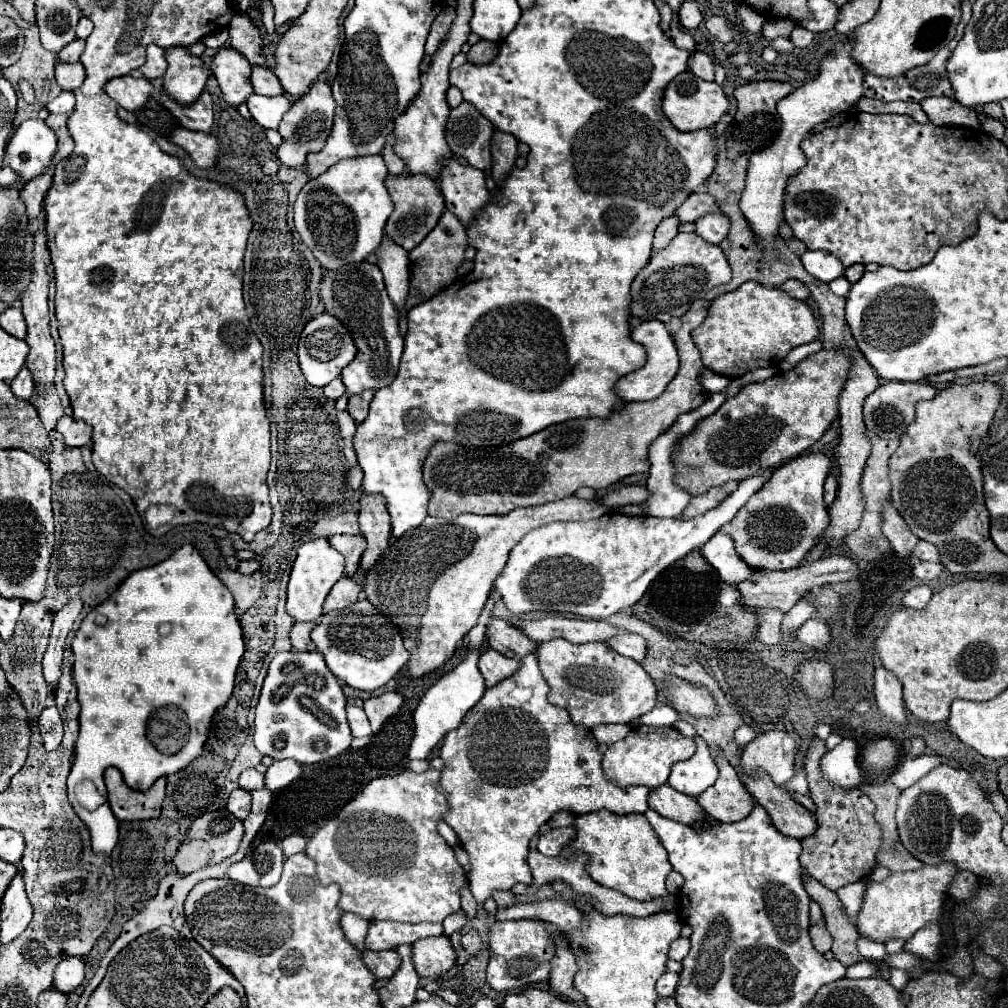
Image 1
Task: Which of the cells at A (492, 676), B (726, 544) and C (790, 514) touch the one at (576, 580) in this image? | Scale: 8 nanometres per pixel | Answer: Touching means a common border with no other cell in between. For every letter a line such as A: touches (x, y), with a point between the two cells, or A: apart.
A: apart
B: touches (710, 538)
C: touches (748, 500)

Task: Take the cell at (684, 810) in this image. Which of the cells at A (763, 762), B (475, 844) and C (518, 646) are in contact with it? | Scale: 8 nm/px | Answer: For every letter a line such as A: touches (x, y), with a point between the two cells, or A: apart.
A: apart
B: touches (647, 799)
C: apart

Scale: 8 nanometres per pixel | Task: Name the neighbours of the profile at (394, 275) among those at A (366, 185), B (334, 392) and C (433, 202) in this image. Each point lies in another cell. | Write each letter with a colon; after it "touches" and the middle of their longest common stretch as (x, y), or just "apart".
A: touches (379, 243)
B: apart
C: touches (396, 243)

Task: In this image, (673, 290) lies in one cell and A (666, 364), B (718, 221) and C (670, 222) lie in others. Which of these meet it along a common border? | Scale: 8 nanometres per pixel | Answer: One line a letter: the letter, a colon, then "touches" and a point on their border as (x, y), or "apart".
A: touches (656, 319)
B: touches (704, 240)
C: touches (667, 245)

